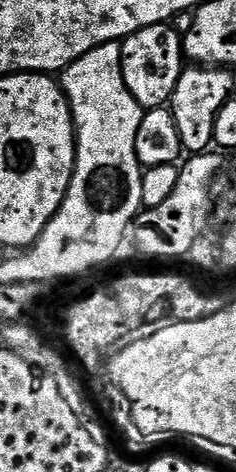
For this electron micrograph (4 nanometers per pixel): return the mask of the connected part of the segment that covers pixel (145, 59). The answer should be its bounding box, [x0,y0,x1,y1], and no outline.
[120,22,183,110]

